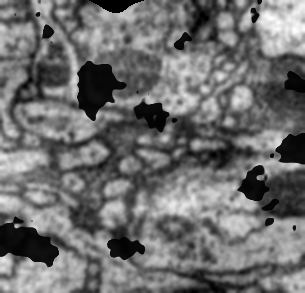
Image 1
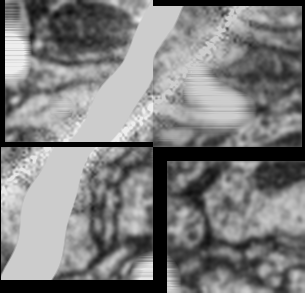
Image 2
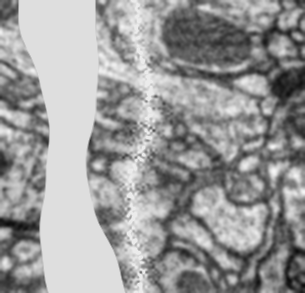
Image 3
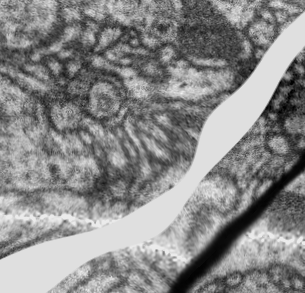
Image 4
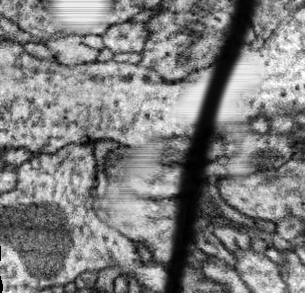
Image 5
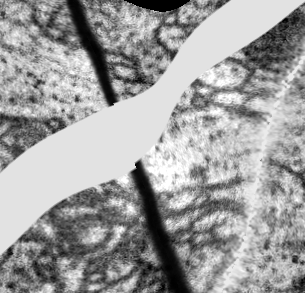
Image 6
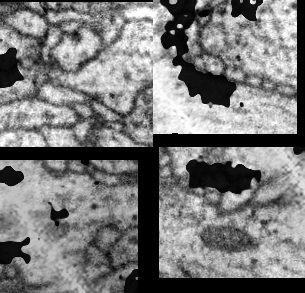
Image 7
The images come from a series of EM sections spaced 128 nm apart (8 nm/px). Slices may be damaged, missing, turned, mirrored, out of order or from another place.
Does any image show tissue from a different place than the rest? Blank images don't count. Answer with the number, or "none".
none

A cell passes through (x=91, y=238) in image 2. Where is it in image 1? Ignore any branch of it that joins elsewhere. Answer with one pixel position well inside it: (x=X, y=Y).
(x=46, y=273)

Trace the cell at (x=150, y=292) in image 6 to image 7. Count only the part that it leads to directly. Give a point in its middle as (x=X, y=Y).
(x=268, y=193)

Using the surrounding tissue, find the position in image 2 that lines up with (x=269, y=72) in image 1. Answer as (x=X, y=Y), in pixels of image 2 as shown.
(x=238, y=47)

